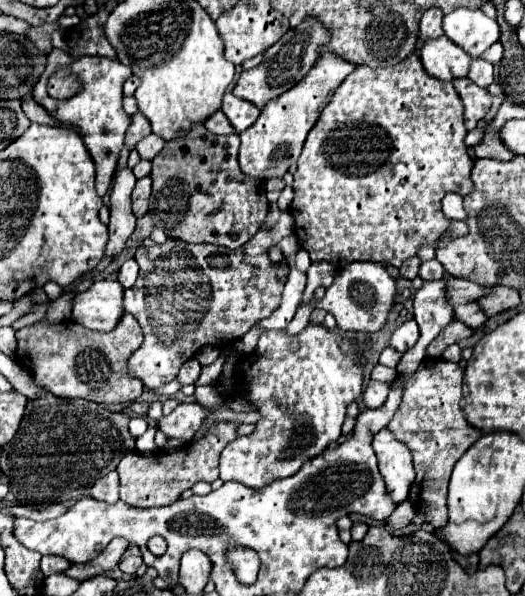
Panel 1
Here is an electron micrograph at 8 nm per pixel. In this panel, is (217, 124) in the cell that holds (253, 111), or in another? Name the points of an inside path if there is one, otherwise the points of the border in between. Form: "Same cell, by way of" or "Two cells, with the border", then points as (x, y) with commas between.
Two cells, with the border (221, 109), (223, 111), (223, 114), (225, 114), (225, 116), (229, 119), (229, 122), (233, 125), (234, 131)

